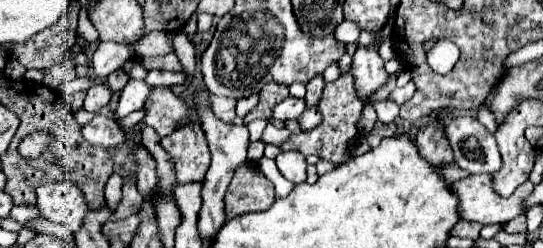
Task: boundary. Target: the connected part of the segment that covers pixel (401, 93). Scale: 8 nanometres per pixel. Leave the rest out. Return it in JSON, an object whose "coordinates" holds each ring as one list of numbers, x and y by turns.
{"coordinates":[[408,82,408,86,404,86,404,88,396,88,394,92,392,92,392,100,396,100,400,106,404,104,404,102,408,102,410,98,412,98,412,94,414,94,414,84,412,82]]}

